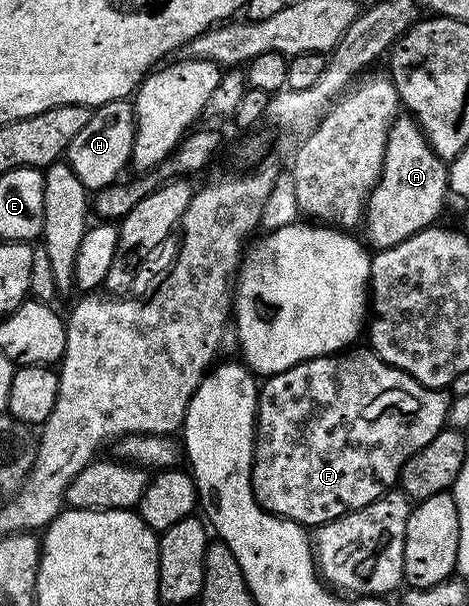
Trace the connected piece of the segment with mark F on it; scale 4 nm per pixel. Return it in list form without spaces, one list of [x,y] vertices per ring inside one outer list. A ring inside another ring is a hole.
[[[348,349],[343,353],[337,353],[334,355],[319,355],[318,357],[314,357],[313,359],[307,359],[306,361],[302,361],[298,365],[294,365],[290,369],[286,369],[282,373],[278,373],[277,375],[269,375],[267,378],[263,380],[262,386],[258,391],[258,398],[256,400],[256,446],[254,448],[254,454],[252,456],[252,492],[254,493],[254,497],[258,501],[258,505],[264,510],[269,511],[272,515],[278,515],[282,519],[289,519],[290,521],[294,521],[295,523],[303,525],[308,529],[315,529],[317,527],[322,526],[323,523],[329,523],[330,521],[334,521],[338,517],[342,517],[346,513],[350,513],[351,511],[357,511],[358,509],[362,509],[366,505],[370,505],[374,501],[378,501],[378,497],[382,497],[386,492],[390,490],[390,488],[399,480],[400,470],[402,469],[402,465],[406,465],[406,461],[410,457],[414,457],[414,453],[418,453],[418,449],[422,449],[426,445],[430,445],[430,441],[434,441],[434,437],[438,437],[438,433],[442,430],[445,430],[446,424],[448,422],[448,410],[450,409],[450,405],[452,404],[452,399],[450,398],[449,392],[447,390],[441,389],[439,387],[424,387],[422,386],[418,380],[414,377],[410,377],[406,372],[402,369],[398,369],[394,365],[390,365],[389,363],[384,363],[380,360],[379,355],[376,354],[375,351],[371,349],[365,349],[365,351],[352,351],[356,349]]]

